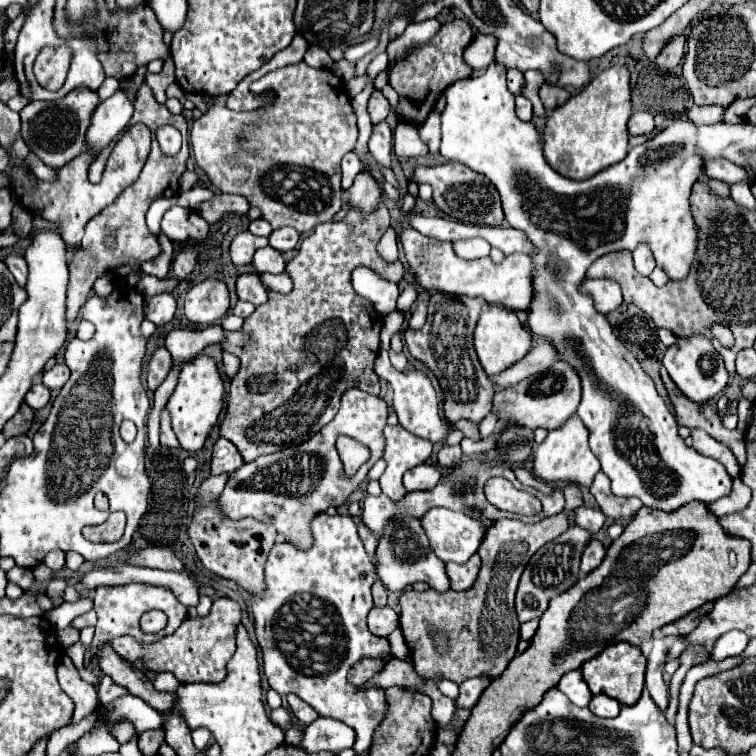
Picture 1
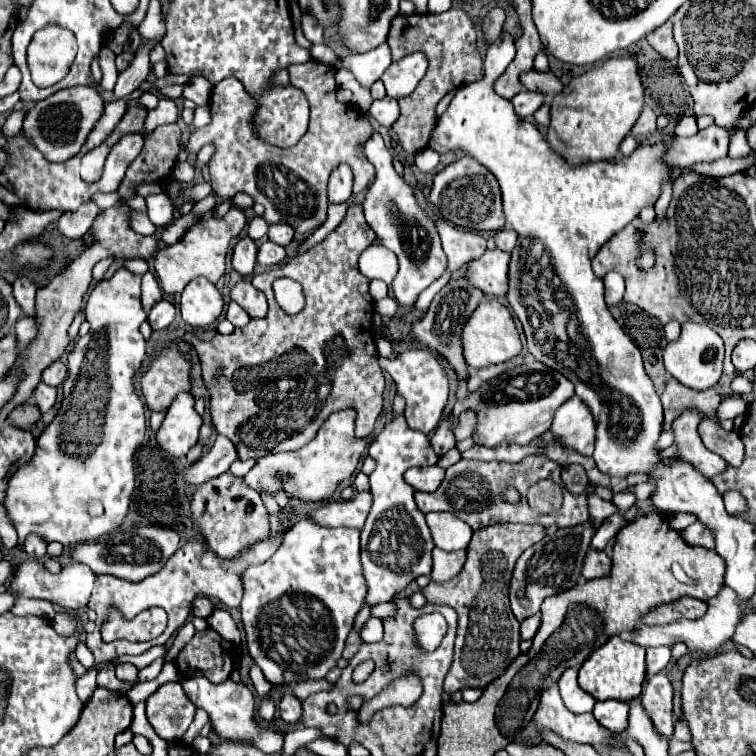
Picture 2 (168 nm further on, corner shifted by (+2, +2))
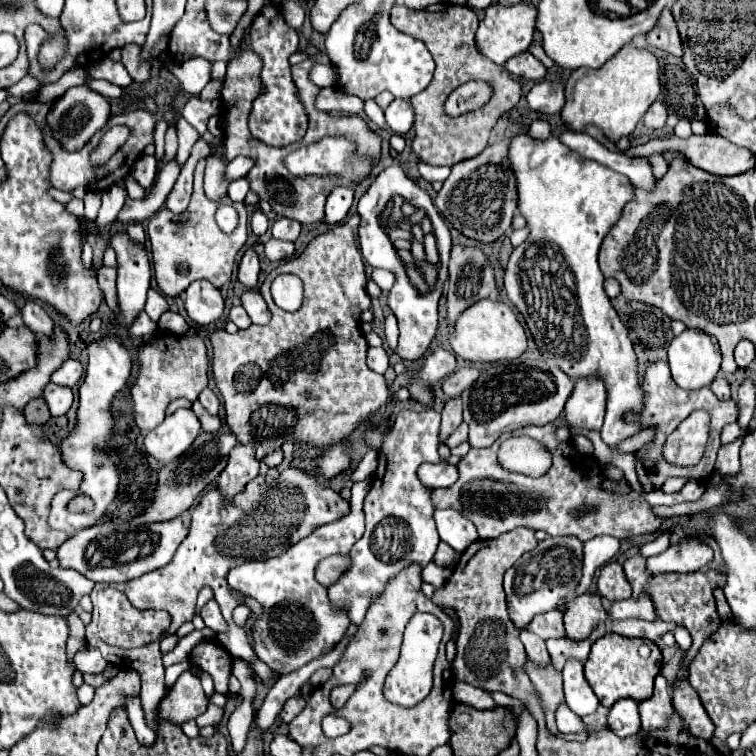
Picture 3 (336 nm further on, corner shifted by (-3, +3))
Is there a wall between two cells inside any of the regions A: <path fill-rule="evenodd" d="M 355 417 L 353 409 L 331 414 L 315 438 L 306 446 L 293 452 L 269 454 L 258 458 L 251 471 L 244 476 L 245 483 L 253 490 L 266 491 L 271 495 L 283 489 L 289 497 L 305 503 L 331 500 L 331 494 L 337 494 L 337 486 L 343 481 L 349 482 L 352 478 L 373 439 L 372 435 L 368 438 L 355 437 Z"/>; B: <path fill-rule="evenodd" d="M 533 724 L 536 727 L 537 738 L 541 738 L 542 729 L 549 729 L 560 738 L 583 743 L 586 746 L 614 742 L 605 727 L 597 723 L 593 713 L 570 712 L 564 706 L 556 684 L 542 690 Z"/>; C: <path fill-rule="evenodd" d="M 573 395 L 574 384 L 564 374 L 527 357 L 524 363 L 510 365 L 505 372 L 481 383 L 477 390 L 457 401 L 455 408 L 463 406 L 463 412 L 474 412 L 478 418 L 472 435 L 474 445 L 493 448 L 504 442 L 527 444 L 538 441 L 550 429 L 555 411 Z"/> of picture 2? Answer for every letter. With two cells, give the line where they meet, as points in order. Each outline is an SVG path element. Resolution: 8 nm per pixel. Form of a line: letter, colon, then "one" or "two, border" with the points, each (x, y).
A: one
B: one
C: one

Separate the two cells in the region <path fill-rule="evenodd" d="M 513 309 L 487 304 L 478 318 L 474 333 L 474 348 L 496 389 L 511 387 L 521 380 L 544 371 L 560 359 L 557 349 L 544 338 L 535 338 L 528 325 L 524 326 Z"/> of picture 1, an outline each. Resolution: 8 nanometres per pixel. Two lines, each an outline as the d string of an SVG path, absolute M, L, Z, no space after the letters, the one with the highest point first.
M487 304L478 318L474 333L474 348L481 366L490 377L525 359L534 346L535 336L530 332L528 325L524 326L515 314L513 309Z
M535 338L534 346L532 346L529 354L525 356L525 359L519 360L513 367L507 368L507 370L490 377L490 379L496 384L496 389L501 390L548 369L559 359L560 356L558 356L553 343L544 338Z

